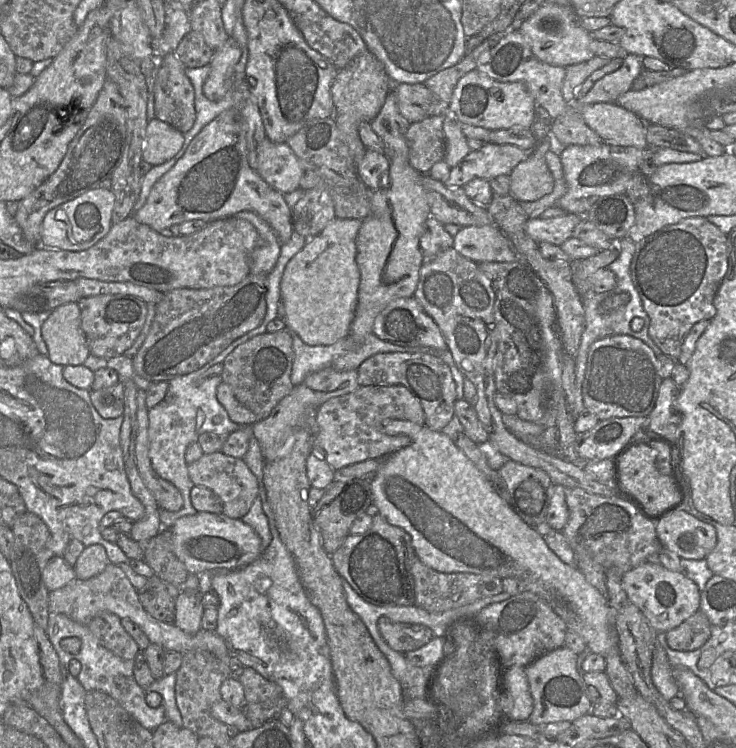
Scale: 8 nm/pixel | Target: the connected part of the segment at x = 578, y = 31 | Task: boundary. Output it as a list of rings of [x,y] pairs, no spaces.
[[[541,2],[538,10],[524,19],[520,30],[533,54],[542,62],[561,67],[568,67],[586,62],[594,57],[591,33],[581,25],[581,19],[571,7]]]

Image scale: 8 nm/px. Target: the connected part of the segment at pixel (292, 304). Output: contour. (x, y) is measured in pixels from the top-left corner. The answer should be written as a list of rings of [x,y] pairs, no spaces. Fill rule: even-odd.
[[[335,218],[286,264],[280,283],[280,300],[285,309],[286,327],[310,346],[331,345],[349,336],[358,303],[360,272],[356,263],[356,238],[363,220]]]

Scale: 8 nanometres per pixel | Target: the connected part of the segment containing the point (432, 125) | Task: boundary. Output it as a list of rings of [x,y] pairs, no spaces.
[[[434,115],[408,126],[406,139],[409,162],[422,174],[428,174],[435,163],[444,161],[446,153],[444,117],[445,115]]]

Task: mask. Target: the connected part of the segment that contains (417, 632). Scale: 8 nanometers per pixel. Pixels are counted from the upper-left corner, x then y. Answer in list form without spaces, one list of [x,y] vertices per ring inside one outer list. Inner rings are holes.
[[[381,617],[377,626],[385,642],[401,653],[416,650],[436,637],[427,626],[395,622],[387,617]]]

